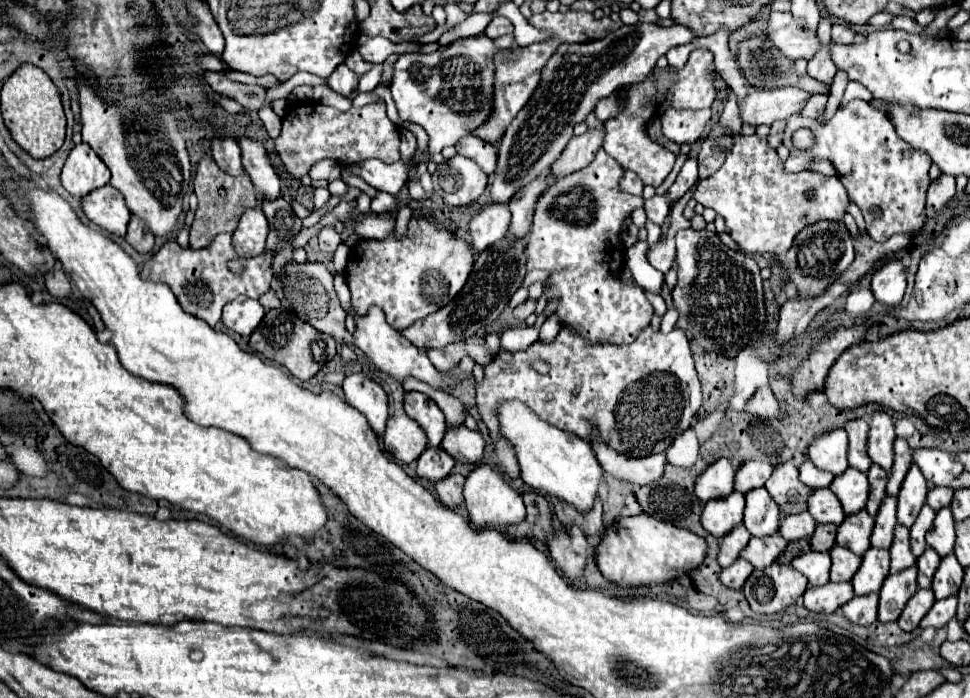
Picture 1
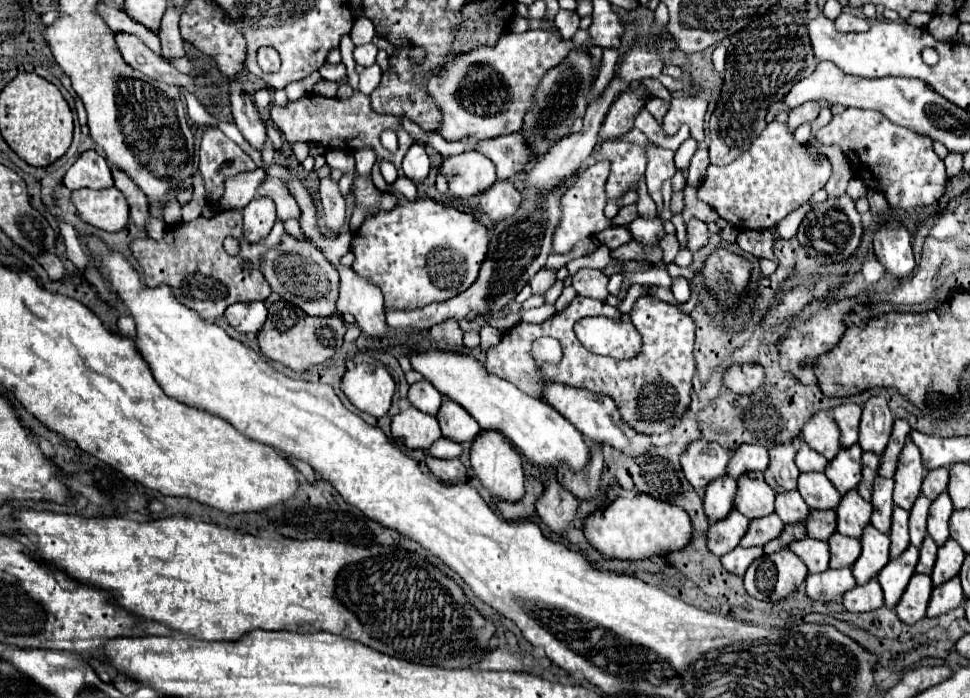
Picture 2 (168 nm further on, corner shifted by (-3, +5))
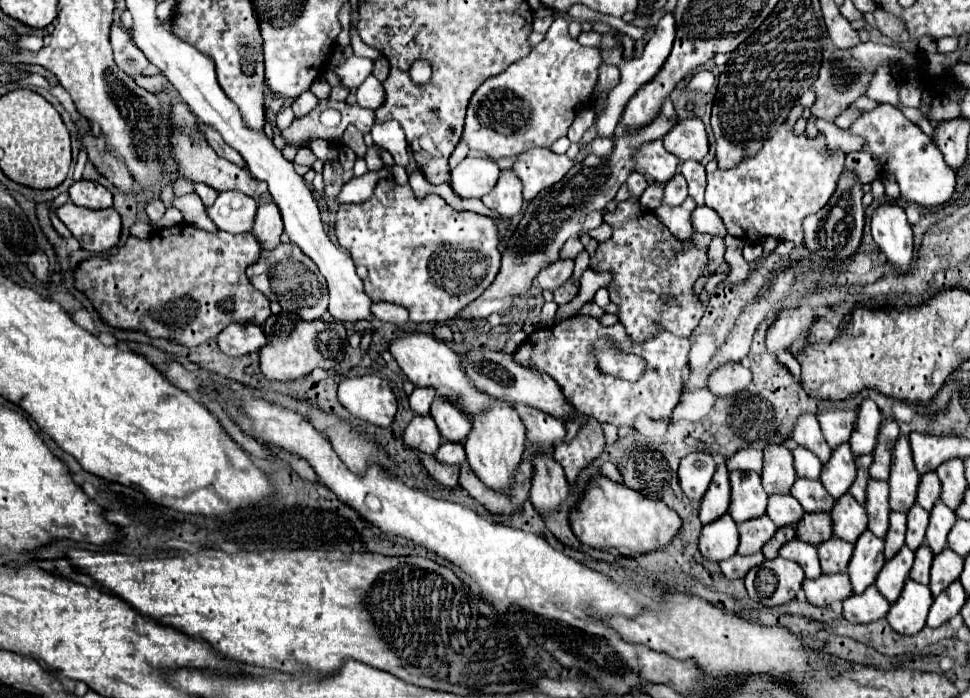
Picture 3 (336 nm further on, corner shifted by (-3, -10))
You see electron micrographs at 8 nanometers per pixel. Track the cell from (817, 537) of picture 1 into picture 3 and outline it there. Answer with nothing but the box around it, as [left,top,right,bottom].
[797,512,833,546]

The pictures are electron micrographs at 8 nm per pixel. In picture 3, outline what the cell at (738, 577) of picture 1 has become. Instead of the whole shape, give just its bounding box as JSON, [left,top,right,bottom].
[719,552,765,580]

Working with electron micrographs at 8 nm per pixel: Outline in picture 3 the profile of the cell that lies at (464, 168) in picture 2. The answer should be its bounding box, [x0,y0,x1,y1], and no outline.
[451,156,499,198]

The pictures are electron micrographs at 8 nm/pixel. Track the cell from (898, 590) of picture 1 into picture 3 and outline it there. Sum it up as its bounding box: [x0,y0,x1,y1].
[875,546,913,604]

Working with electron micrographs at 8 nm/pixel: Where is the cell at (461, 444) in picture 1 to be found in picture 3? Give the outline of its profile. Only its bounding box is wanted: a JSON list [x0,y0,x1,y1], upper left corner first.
[431,400,471,442]

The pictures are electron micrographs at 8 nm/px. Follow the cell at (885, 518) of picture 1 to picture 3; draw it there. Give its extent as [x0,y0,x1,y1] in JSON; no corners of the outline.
[867,480,889,538]

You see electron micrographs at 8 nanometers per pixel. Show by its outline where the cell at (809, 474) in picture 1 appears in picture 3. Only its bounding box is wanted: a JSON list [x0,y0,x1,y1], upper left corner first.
[793,446,823,480]

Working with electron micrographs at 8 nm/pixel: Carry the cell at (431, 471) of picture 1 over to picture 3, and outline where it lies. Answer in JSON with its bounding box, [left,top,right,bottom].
[435,440,465,464]

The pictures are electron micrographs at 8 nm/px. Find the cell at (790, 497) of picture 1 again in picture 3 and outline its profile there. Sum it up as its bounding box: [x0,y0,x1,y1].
[761,444,797,494]

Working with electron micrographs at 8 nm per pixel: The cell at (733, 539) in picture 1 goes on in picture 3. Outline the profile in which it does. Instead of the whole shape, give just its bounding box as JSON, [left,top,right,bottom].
[699,514,739,562]

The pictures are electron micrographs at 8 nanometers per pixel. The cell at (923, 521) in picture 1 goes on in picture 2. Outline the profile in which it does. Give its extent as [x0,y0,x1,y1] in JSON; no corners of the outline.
[909,495,931,549]

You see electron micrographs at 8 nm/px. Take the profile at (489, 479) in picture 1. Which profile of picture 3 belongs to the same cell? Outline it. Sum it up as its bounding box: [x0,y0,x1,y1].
[463,400,525,492]

